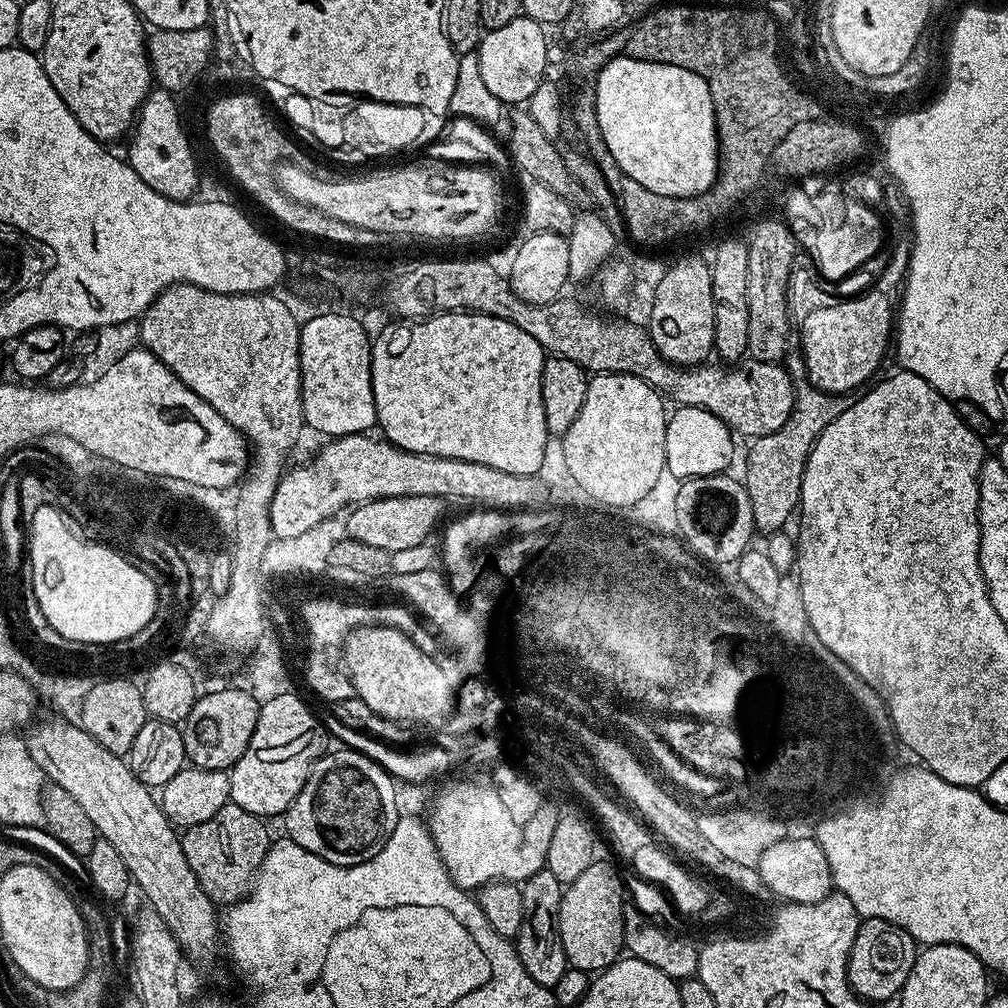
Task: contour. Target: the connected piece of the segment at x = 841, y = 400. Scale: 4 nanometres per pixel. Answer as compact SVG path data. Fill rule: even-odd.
M789 351L782 363L792 376L792 384L796 388L794 410L790 414L790 418L786 418L786 426L782 426L782 430L778 430L774 434L757 436L749 443L752 445L748 448L748 469L745 470L744 476L742 475L743 486L750 498L750 510L754 510L756 532L760 534L762 532L764 532L763 534L771 534L781 531L786 520L795 513L795 508L797 511L804 491L802 478L804 477L810 450L815 446L816 439L822 434L822 430L826 426L830 426L830 422L834 422L834 418L838 418L838 414L850 410L850 406L854 406L854 402L857 399L852 394L836 395L834 393L823 392L822 389L816 388L808 380L807 366L804 365L804 358L799 351Z

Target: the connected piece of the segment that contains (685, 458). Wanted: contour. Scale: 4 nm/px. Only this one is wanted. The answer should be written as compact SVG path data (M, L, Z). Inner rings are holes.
M677 407L668 418L666 426L666 465L667 475L677 476L677 481L693 480L696 476L715 476L723 473L724 468L732 460L732 439L734 433L727 424L723 424L717 416L710 414L705 408Z

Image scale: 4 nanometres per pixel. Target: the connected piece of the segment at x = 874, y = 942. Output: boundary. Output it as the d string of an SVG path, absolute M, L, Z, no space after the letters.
M882 918L861 919L848 959L848 985L865 1002L899 997L918 955L918 942L902 926Z

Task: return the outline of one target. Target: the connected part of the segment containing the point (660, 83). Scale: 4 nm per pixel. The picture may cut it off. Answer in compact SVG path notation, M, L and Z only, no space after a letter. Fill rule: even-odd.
M617 54L612 60L605 62L596 76L596 113L598 114L598 127L602 130L606 150L610 150L610 154L614 154L614 162L619 166L621 173L634 182L638 182L638 186L646 186L646 190L650 190L654 194L682 198L683 196L702 195L704 191L716 183L720 160L720 141L716 134L716 111L712 105L712 95L706 91L706 82L702 82L702 78L698 78L698 74L694 74L689 68L655 64L627 54Z

